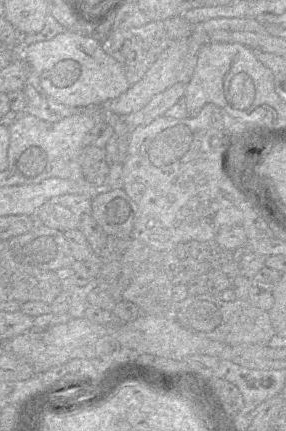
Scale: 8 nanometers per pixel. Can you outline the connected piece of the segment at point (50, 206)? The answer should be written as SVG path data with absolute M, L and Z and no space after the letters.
M80 194L55 196L41 205L32 217L36 225L44 225L62 232L77 229L82 216L91 213L92 199Z

